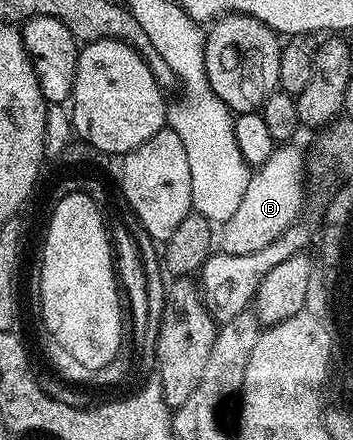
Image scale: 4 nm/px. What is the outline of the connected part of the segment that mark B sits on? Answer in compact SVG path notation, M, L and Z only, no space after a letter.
M295 144L276 145L273 156L269 156L269 160L265 160L265 164L252 173L249 188L245 188L245 196L241 196L237 212L233 212L233 216L222 223L222 253L252 254L273 244L273 240L293 226L300 203L299 178L304 170L303 154Z

